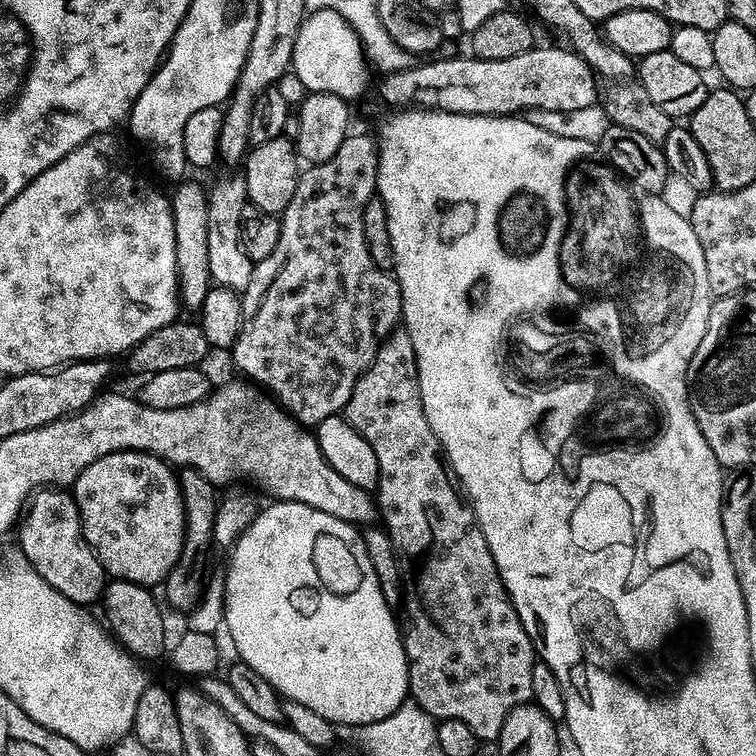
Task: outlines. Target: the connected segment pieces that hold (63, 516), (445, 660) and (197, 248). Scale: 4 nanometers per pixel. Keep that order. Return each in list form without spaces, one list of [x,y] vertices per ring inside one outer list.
[[[45,486],[31,497],[26,511],[18,524],[20,548],[23,559],[27,560],[36,573],[54,590],[66,594],[75,604],[92,606],[103,597],[106,587],[106,573],[96,557],[96,552],[84,537],[80,524],[80,510],[76,497],[71,491],[60,486]]]
[[[397,330],[381,344],[374,362],[358,378],[352,401],[349,402],[346,409],[346,419],[352,423],[354,430],[358,430],[362,434],[362,438],[366,438],[366,442],[370,442],[370,446],[378,458],[378,470],[380,471],[378,512],[382,520],[384,516],[384,521],[382,521],[383,527],[388,535],[392,537],[392,543],[396,545],[397,549],[407,559],[409,556],[410,559],[416,560],[416,596],[420,599],[424,612],[420,608],[413,610],[412,624],[416,627],[416,633],[413,634],[412,640],[410,636],[406,644],[408,653],[408,687],[411,699],[437,721],[467,720],[472,725],[476,737],[482,742],[488,742],[488,740],[492,740],[492,742],[499,741],[500,731],[510,712],[520,704],[526,704],[532,700],[532,683],[534,682],[534,666],[538,663],[538,648],[534,643],[534,636],[531,636],[524,629],[524,624],[520,621],[519,614],[516,613],[517,605],[514,603],[513,597],[509,596],[504,585],[504,579],[500,577],[500,570],[494,562],[494,554],[490,550],[488,539],[484,537],[484,531],[480,528],[480,522],[476,518],[476,513],[472,511],[471,503],[462,495],[461,489],[458,487],[457,481],[450,471],[450,465],[440,447],[440,439],[434,434],[434,430],[426,418],[426,410],[420,397],[420,378],[416,371],[416,351],[407,331]]]
[[[185,179],[183,182],[180,182],[180,183],[185,182],[185,184],[178,185],[177,188],[173,190],[173,192],[170,192],[170,199],[172,201],[172,217],[174,218],[174,242],[176,243],[176,273],[178,274],[178,282],[180,283],[180,302],[185,309],[189,308],[189,310],[192,311],[192,314],[196,314],[196,313],[199,313],[200,307],[202,306],[202,302],[206,302],[206,294],[209,292],[209,290],[212,287],[214,287],[214,281],[213,281],[212,275],[210,274],[210,238],[208,237],[208,192],[206,191],[206,188],[203,188],[202,185],[195,184],[195,182],[192,180],[188,180],[188,181],[187,180],[188,179]]]

